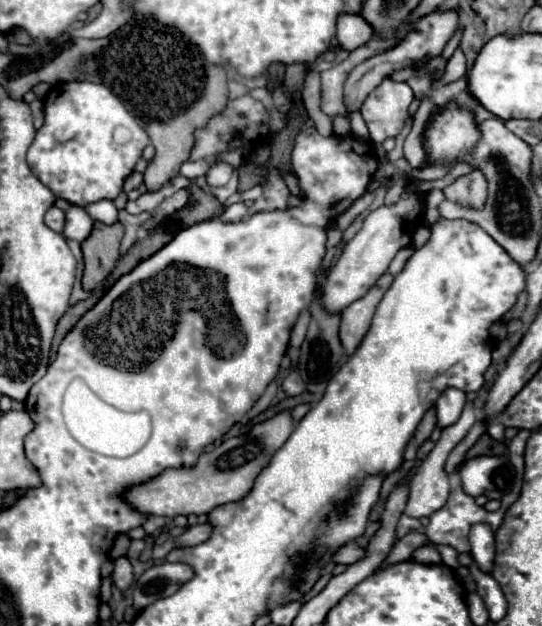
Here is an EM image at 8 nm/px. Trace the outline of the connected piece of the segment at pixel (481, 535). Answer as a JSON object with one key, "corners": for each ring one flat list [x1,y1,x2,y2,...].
{"corners":[[483,523,473,525,469,541,471,541,471,555,479,565,479,569,483,573,491,573,493,559,495,559,495,535,491,527]]}

